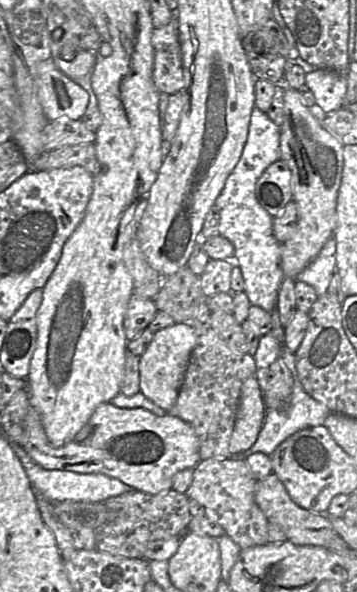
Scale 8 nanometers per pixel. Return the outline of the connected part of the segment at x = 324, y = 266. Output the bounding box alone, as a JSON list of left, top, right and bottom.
[296,238,336,297]

